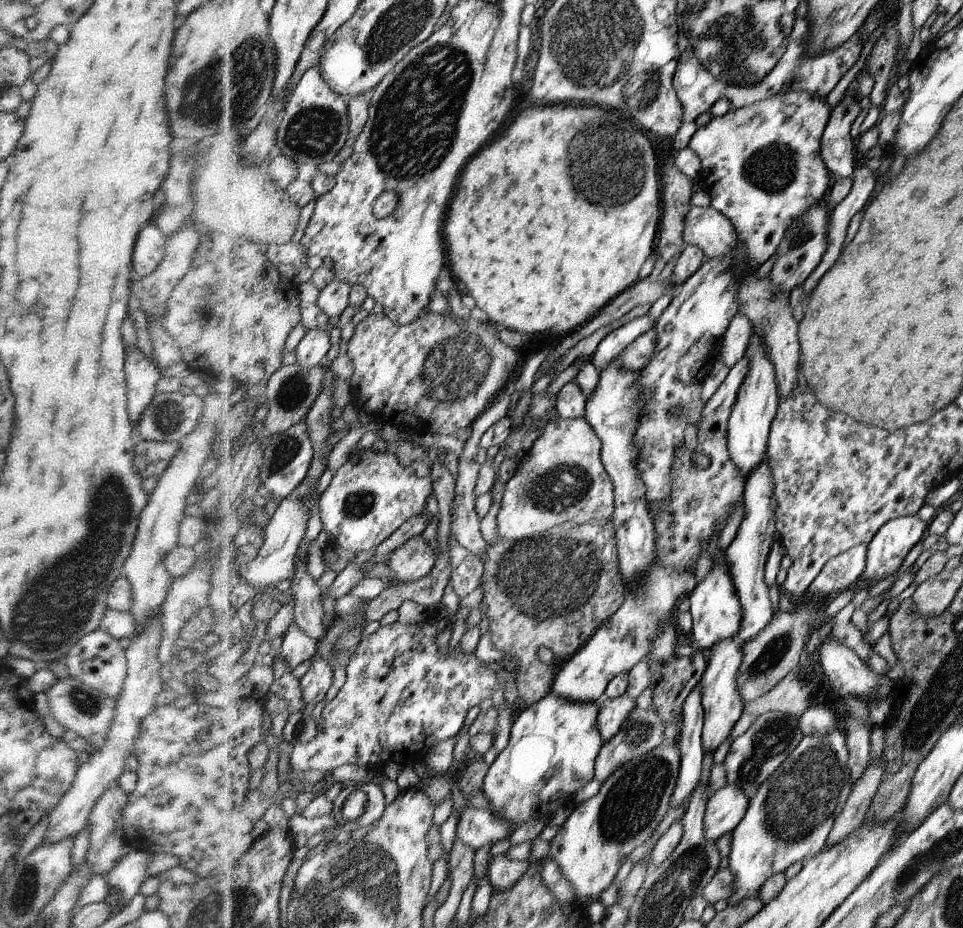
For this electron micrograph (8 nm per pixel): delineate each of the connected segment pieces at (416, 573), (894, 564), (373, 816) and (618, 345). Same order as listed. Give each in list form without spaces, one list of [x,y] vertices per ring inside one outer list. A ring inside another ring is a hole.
[[[421,535],[412,537],[394,552],[388,565],[400,582],[413,583],[427,577],[433,571],[437,557],[437,550]]]
[[[917,514],[889,520],[888,523],[882,526],[872,542],[867,544],[865,569],[861,572],[855,588],[858,591],[863,588],[871,588],[877,582],[880,582],[880,580],[884,580],[887,576],[896,574],[898,568],[902,566],[904,558],[908,556],[908,552],[916,546],[916,542],[922,540],[926,526],[928,526],[928,522],[922,522]]]
[[[352,783],[343,787],[340,796],[334,801],[335,809],[333,816],[335,817],[338,828],[342,827],[344,830],[356,831],[361,828],[371,827],[375,820],[381,819],[386,812],[388,801],[384,789],[379,784],[374,783]],[[365,790],[369,795],[371,801],[369,802],[366,814],[363,814],[358,821],[349,821],[343,813],[344,803],[354,791]]]
[[[648,312],[640,318],[635,318],[619,329],[607,334],[593,352],[591,363],[599,370],[604,370],[619,354],[641,334],[654,327],[656,321],[649,318]]]

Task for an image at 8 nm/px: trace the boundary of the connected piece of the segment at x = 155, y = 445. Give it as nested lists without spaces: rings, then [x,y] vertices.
[[[146,440],[138,443],[134,448],[136,472],[142,476],[142,479],[162,476],[180,446],[182,446],[181,441],[155,442]]]

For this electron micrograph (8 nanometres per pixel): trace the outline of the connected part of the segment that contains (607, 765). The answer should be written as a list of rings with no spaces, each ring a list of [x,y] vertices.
[[[636,705],[635,709],[629,714],[629,718],[621,726],[620,732],[601,746],[601,752],[596,760],[596,780],[603,783],[622,763],[646,754],[661,745],[665,740],[664,731],[664,721],[652,705],[648,708],[640,708]]]

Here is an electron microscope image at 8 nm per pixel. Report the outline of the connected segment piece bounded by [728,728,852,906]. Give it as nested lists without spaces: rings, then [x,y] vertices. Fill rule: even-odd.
[[[838,729],[824,736],[812,736],[810,748],[800,752],[778,768],[778,774],[769,776],[749,799],[744,818],[732,831],[729,869],[734,876],[735,892],[728,900],[737,905],[743,898],[754,894],[774,873],[782,873],[797,860],[811,859],[820,853],[829,838],[833,824],[844,810],[852,788],[848,766],[847,738]]]

